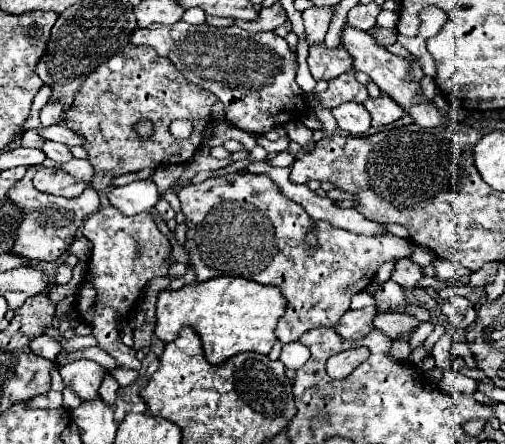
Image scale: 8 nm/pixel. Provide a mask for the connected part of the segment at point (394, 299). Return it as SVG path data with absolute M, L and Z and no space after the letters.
M389 280L389 282L385 282L385 284L379 286L377 298L383 304L383 312L387 312L389 308L395 308L395 306L407 304L405 294L403 294L403 288L397 282L393 282L393 280Z

